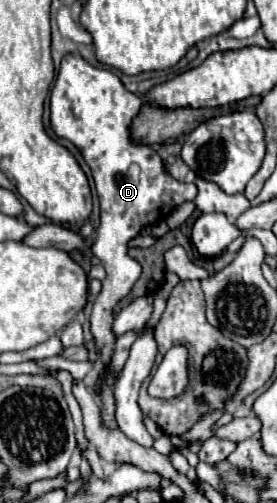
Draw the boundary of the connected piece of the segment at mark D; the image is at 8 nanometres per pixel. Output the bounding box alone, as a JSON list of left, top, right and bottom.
[50,54,196,356]

